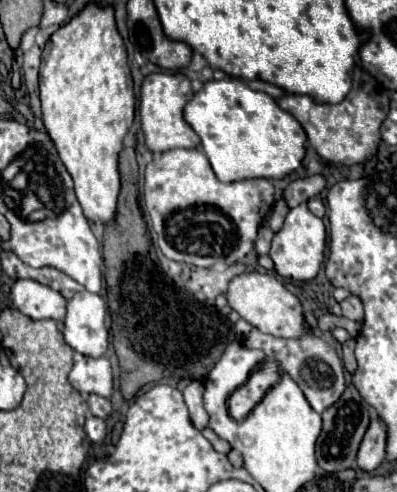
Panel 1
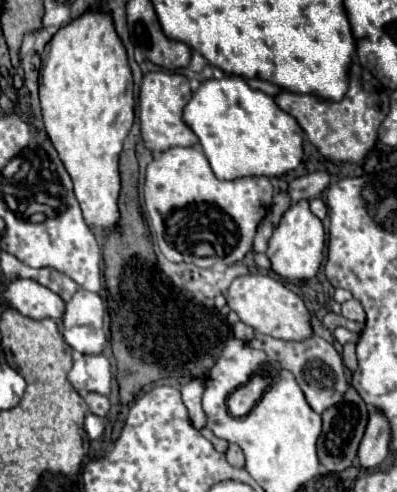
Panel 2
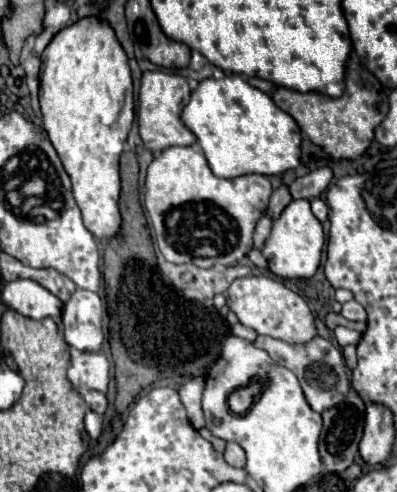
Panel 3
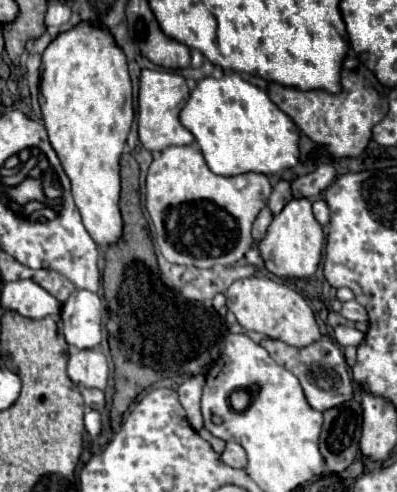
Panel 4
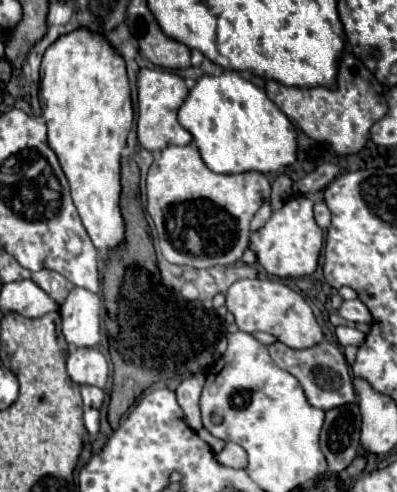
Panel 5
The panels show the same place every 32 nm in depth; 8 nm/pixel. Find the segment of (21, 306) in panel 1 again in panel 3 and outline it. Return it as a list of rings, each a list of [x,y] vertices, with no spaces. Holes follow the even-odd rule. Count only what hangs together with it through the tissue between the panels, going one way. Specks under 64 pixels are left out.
[[[14,280],[4,284],[2,302],[22,316],[42,320],[42,318],[58,318],[62,314],[62,300],[48,292],[44,286],[34,280]]]

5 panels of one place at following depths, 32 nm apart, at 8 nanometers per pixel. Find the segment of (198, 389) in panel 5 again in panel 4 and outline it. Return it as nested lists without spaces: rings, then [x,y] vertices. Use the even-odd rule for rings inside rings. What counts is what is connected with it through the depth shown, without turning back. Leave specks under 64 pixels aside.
[[[192,376],[182,386],[178,386],[180,404],[186,410],[186,418],[192,424],[194,430],[200,430],[204,426],[202,414],[200,414],[200,396],[204,388],[204,376]]]

